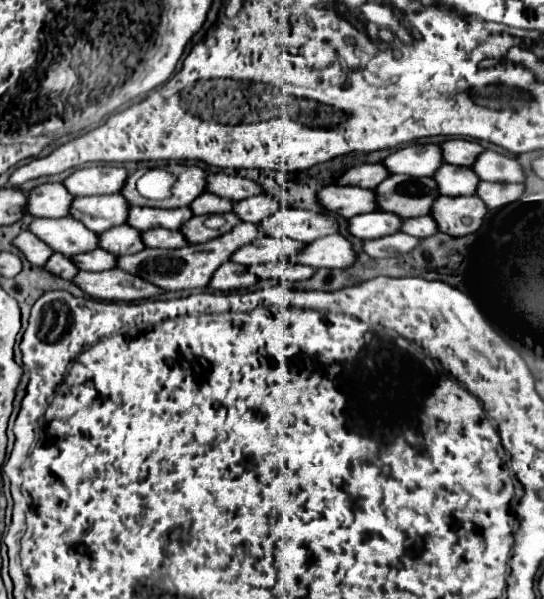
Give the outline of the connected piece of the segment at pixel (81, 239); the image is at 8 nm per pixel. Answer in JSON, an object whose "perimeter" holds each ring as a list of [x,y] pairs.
{"perimeter":[[[70,216],[64,218],[42,218],[42,220],[32,220],[28,230],[48,244],[54,252],[62,252],[66,256],[78,254],[78,252],[88,252],[96,248],[96,238],[98,234],[90,232],[88,228],[82,228],[78,220],[70,220]]]}

